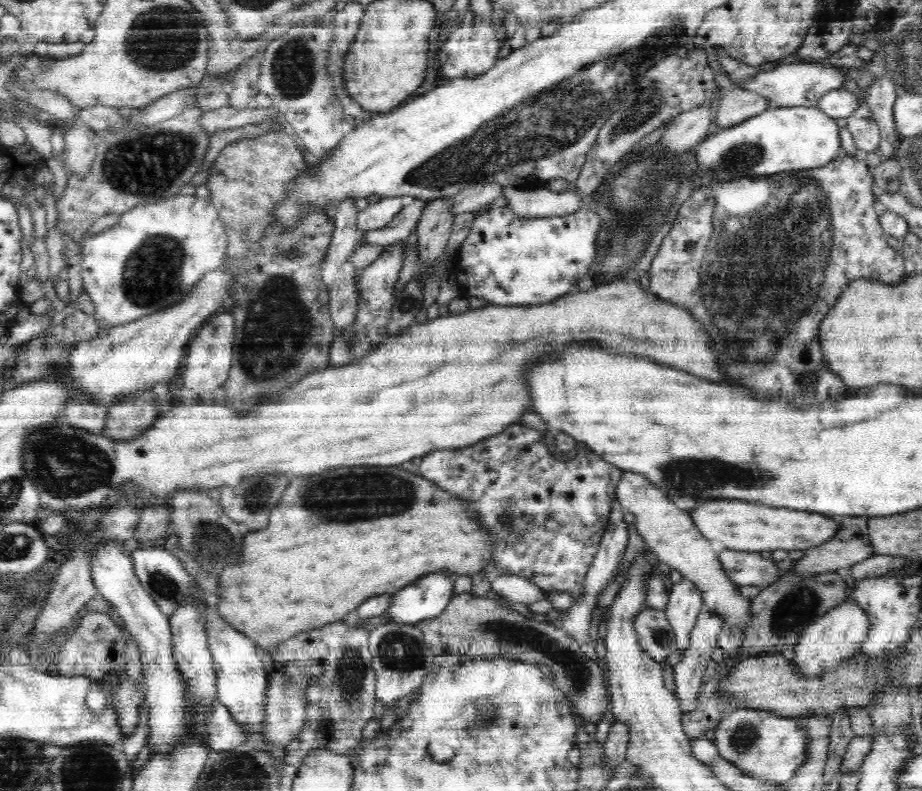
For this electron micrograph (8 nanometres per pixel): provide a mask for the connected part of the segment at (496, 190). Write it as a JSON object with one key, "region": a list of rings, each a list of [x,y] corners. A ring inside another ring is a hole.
{"region":[[[480,181],[463,188],[453,196],[453,216],[463,213],[473,213],[490,205],[496,198],[502,196],[502,185],[496,182]]]}

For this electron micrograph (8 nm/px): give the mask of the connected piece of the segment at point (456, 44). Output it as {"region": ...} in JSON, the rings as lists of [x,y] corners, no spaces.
{"region":[[[471,10],[463,13],[463,19],[458,28],[450,34],[444,45],[440,47],[440,72],[444,80],[454,78],[476,78],[491,70],[498,60],[498,50],[501,44],[496,38],[495,25],[491,21],[477,17]]]}

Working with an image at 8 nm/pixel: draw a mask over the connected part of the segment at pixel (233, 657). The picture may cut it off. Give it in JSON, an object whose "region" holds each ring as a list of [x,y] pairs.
{"region":[[[212,600],[209,603],[211,608],[207,610],[207,636],[217,676],[218,701],[228,707],[229,716],[236,724],[242,724],[248,728],[250,736],[260,734],[266,728],[264,710],[269,688],[269,674],[266,674],[264,670],[265,664],[260,662],[261,651],[253,640],[217,617],[215,603]]]}

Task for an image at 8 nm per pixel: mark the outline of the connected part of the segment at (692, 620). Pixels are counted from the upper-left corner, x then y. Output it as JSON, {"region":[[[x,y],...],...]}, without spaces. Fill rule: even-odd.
{"region":[[[688,580],[673,585],[668,592],[665,614],[675,631],[676,648],[686,650],[698,616],[704,613],[701,591]]]}

